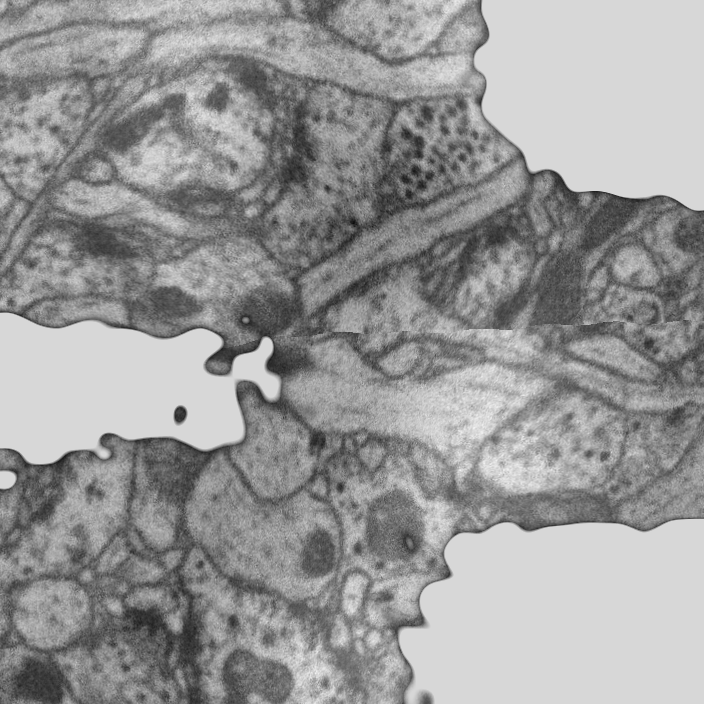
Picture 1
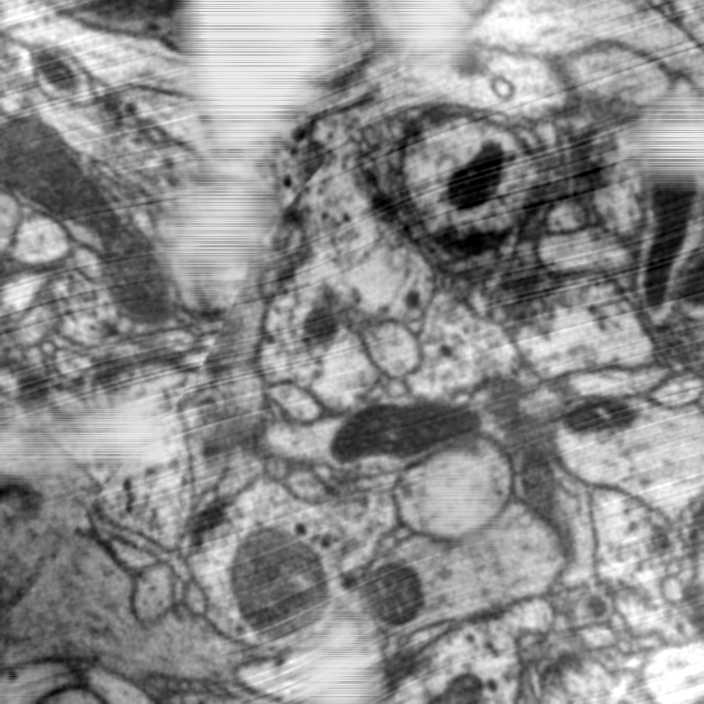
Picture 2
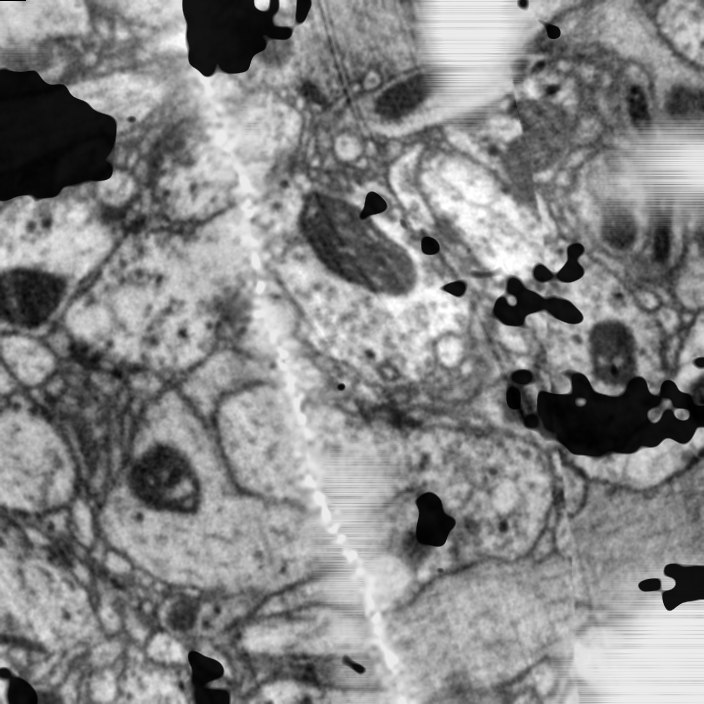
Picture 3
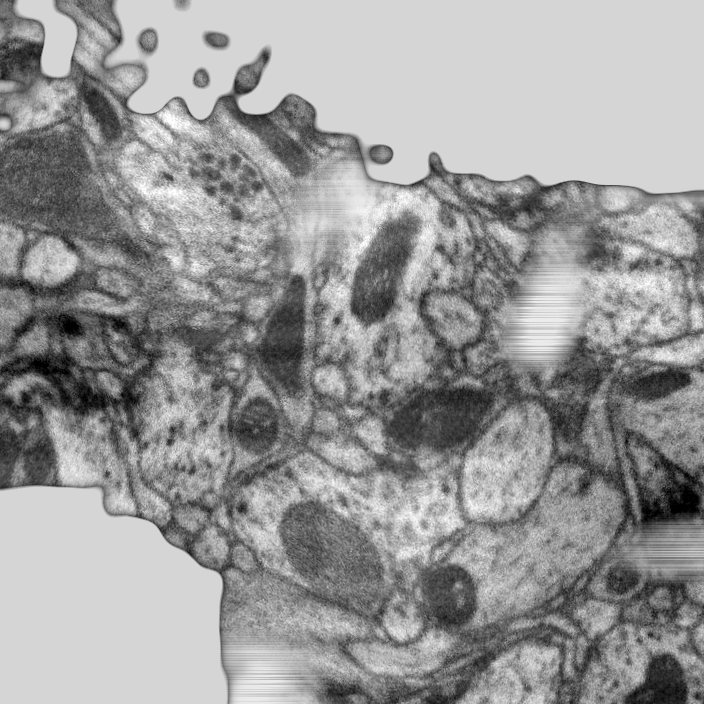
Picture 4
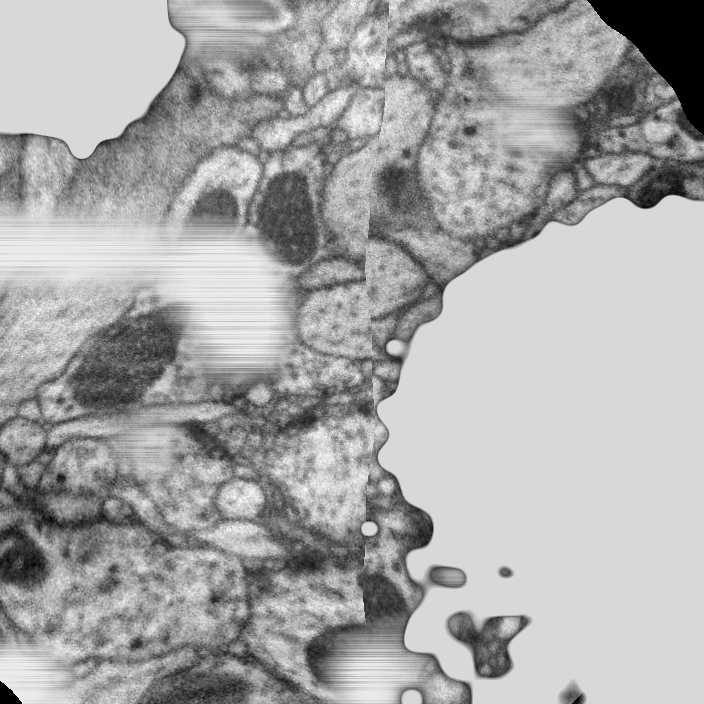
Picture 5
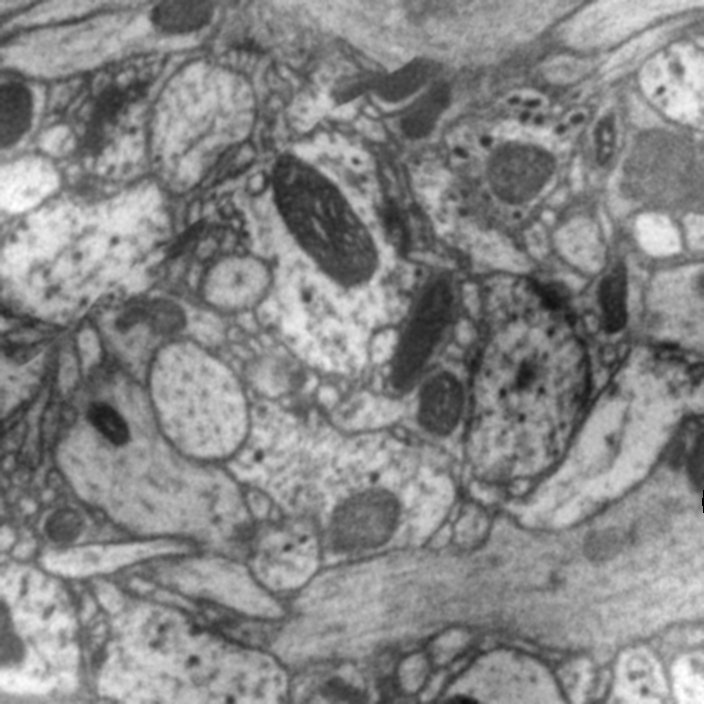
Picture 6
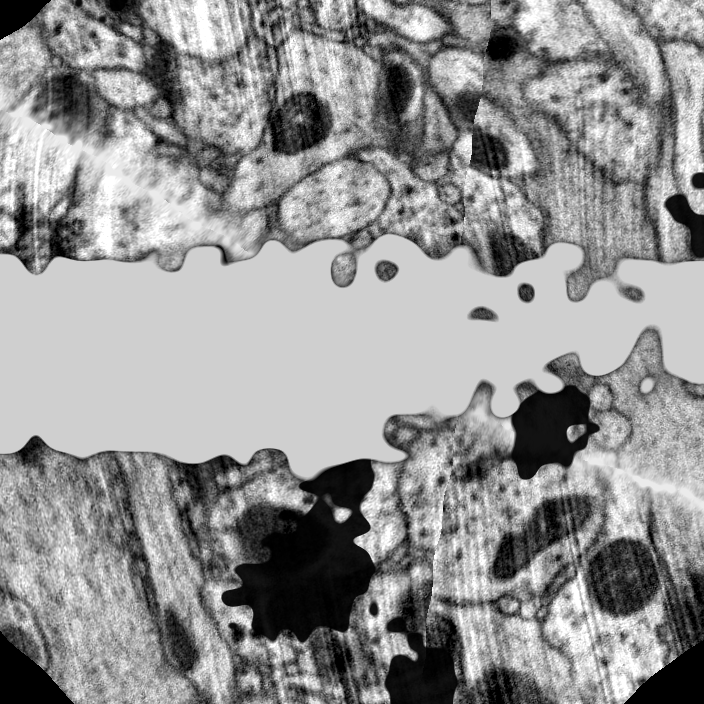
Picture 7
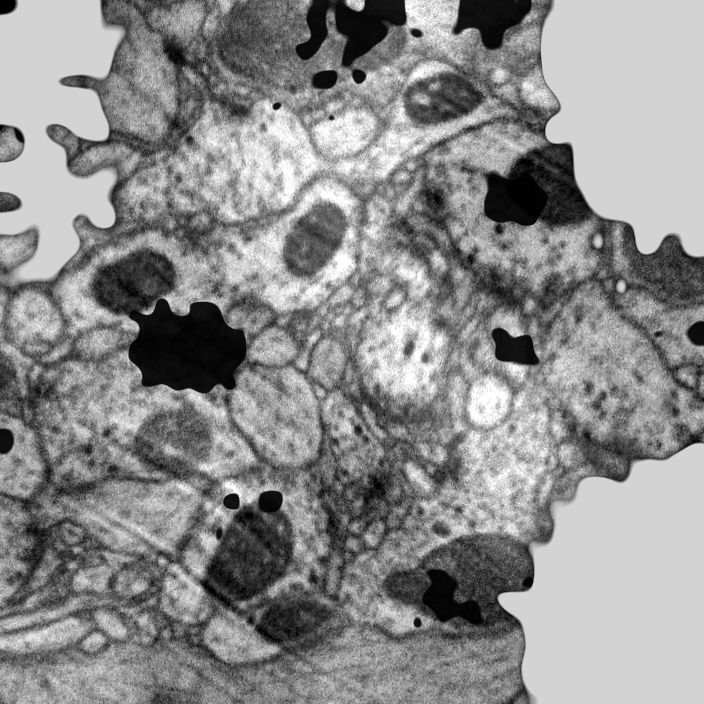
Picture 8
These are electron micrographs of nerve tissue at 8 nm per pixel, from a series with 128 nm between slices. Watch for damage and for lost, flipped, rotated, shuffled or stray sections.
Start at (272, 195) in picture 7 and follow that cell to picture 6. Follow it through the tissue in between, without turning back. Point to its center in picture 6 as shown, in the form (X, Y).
(114, 456)

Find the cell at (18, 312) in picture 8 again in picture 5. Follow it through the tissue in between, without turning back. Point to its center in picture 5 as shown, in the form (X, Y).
(621, 170)

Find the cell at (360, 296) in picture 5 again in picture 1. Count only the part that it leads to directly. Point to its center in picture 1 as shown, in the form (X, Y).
(276, 453)

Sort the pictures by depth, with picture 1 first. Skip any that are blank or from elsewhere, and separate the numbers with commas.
1, 2, 4, 6, 3, 7, 5, 8

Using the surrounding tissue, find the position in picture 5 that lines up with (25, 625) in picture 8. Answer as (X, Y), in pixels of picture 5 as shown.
(379, 7)

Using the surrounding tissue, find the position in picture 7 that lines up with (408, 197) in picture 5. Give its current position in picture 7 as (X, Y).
(291, 133)

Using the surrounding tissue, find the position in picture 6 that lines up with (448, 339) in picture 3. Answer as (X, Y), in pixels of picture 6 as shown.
(391, 331)

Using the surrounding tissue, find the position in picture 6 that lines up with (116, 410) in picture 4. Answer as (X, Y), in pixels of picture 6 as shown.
(595, 394)

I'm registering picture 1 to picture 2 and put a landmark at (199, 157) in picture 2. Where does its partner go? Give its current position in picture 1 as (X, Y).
(514, 156)

